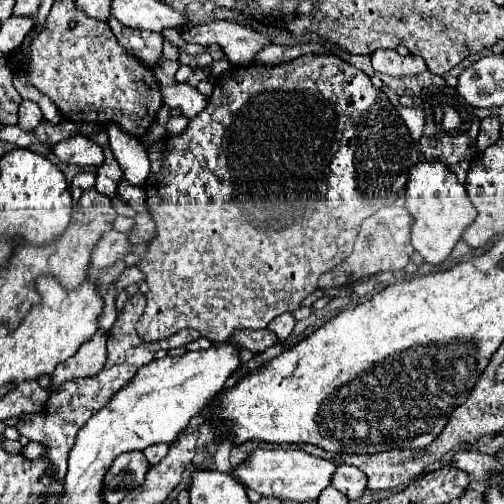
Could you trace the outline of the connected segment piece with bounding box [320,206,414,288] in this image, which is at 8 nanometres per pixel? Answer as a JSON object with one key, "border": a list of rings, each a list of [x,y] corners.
{"border":[[[388,206],[378,210],[374,216],[366,218],[360,226],[358,238],[354,242],[354,250],[352,254],[340,264],[336,266],[332,272],[324,274],[320,278],[320,288],[332,288],[332,286],[346,286],[352,282],[358,282],[366,276],[378,274],[378,272],[396,272],[402,270],[408,260],[410,254],[414,252],[412,244],[410,244],[410,228],[412,228],[412,218],[410,212],[406,208],[396,208],[396,206]]]}

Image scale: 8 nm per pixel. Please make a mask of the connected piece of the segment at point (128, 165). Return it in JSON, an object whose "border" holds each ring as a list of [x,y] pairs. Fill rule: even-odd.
{"border":[[[106,124],[106,134],[110,140],[112,154],[124,170],[124,178],[134,186],[144,186],[150,174],[150,160],[146,148],[140,144],[138,138],[124,133],[114,124]],[[108,126],[110,126],[110,134],[108,134]]]}

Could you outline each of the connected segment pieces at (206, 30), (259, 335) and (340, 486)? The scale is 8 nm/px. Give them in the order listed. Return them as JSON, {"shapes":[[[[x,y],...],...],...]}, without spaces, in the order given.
{"shapes":[[[[216,20],[210,24],[200,24],[200,26],[190,26],[182,32],[182,38],[187,43],[194,43],[209,46],[212,43],[218,44],[230,64],[250,64],[254,60],[254,54],[268,46],[268,38],[240,26],[230,20]]],[[[242,328],[242,330],[234,330],[234,334],[230,336],[230,342],[234,342],[238,348],[246,348],[254,354],[264,352],[268,346],[276,344],[278,338],[274,332],[270,332],[268,328],[264,330],[250,330],[250,328]]],[[[340,464],[332,476],[332,486],[346,494],[350,500],[356,500],[366,488],[366,474],[362,474],[362,470],[354,466]]]]}

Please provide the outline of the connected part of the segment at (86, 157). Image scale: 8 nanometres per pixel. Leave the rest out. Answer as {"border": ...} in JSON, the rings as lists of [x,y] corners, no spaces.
{"border":[[[74,134],[74,136],[60,140],[58,144],[54,144],[52,152],[66,164],[100,166],[104,162],[102,146],[82,134]]]}

